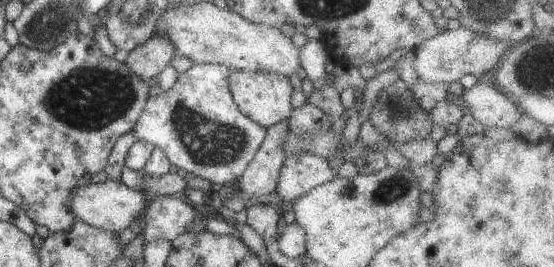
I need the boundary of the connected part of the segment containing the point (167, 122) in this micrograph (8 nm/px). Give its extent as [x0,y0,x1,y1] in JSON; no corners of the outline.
[131,64,266,187]

